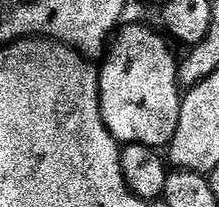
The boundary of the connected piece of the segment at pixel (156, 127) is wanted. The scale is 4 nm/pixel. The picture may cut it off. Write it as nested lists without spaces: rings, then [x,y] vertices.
[[[128,24],[114,35],[99,64],[97,81],[103,122],[118,145],[142,144],[165,150],[175,138],[175,130],[179,130],[183,95],[177,83],[179,60],[173,57],[170,41],[160,31]]]

